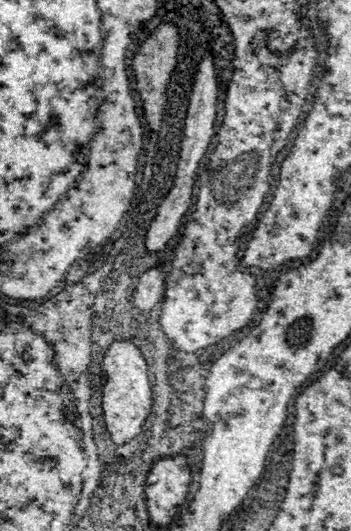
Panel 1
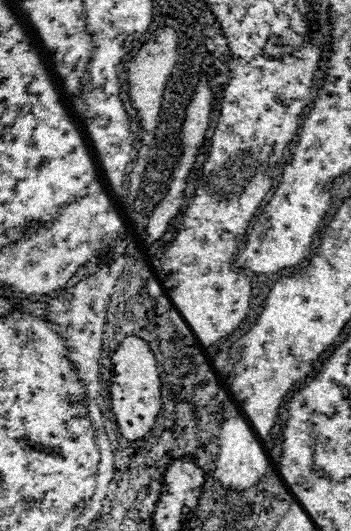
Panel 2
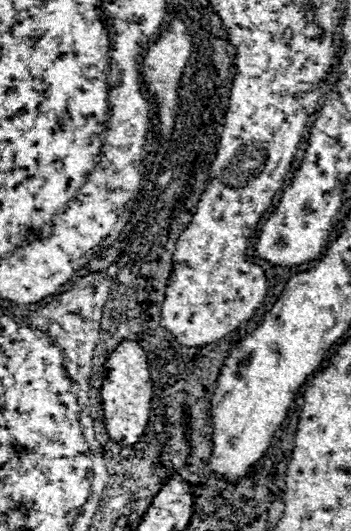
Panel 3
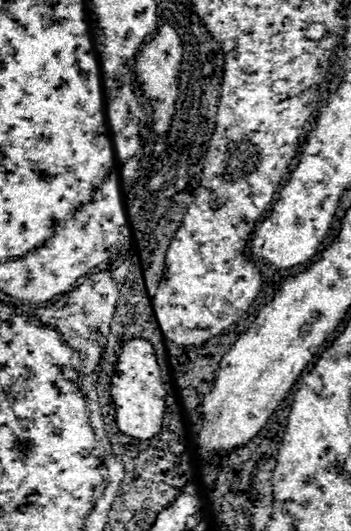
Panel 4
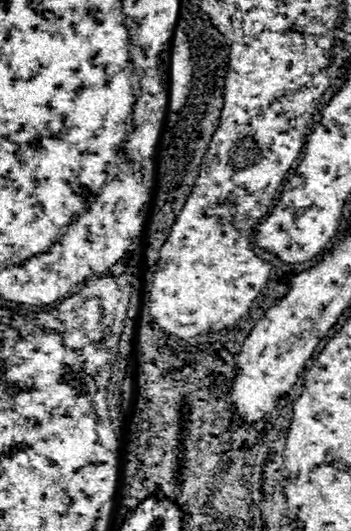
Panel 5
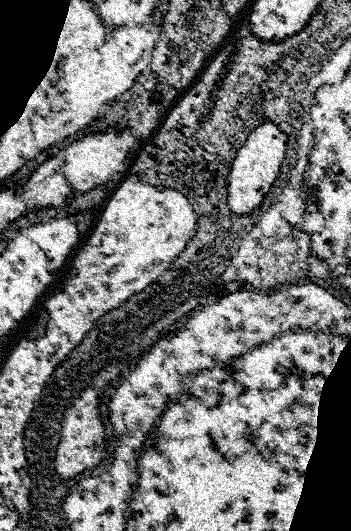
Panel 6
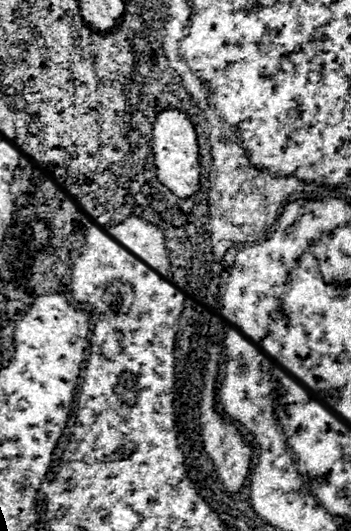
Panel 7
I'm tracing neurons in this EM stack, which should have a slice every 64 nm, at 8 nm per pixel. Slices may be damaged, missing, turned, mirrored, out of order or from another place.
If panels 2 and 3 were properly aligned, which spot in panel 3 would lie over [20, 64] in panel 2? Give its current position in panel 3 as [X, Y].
[0, 76]

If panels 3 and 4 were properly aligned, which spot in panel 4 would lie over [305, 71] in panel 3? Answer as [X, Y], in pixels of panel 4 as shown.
[299, 73]

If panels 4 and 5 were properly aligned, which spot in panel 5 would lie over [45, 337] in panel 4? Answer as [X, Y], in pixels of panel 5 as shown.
[46, 341]

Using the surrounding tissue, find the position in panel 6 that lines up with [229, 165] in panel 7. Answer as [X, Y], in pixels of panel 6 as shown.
[284, 213]

